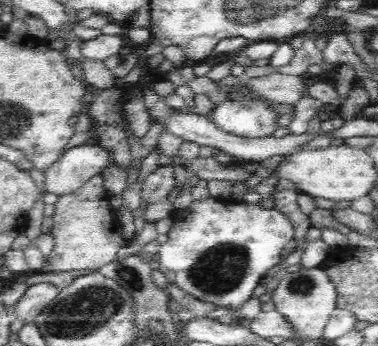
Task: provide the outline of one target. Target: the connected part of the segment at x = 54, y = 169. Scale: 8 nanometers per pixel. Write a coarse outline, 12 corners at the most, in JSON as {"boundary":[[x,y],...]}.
{"boundary":[[98,145],[64,152],[44,171],[42,192],[76,192],[109,162]]}

